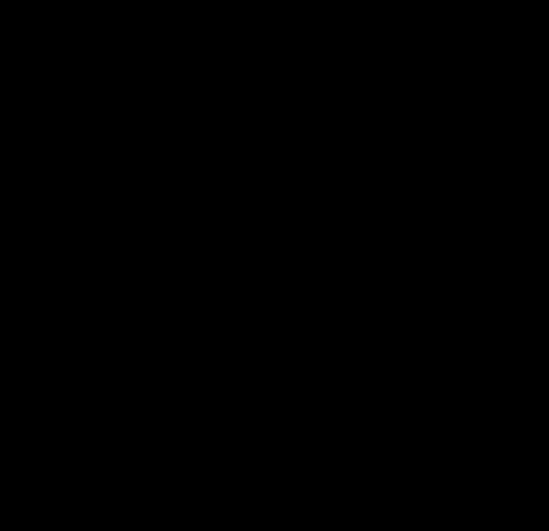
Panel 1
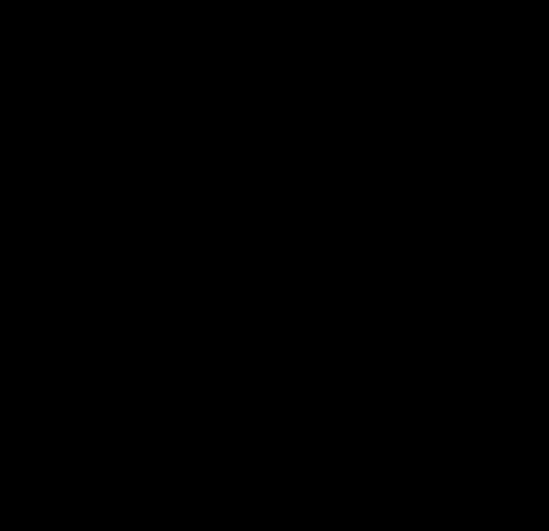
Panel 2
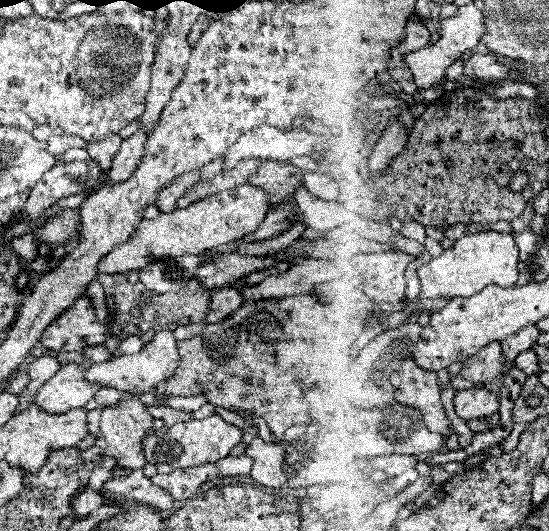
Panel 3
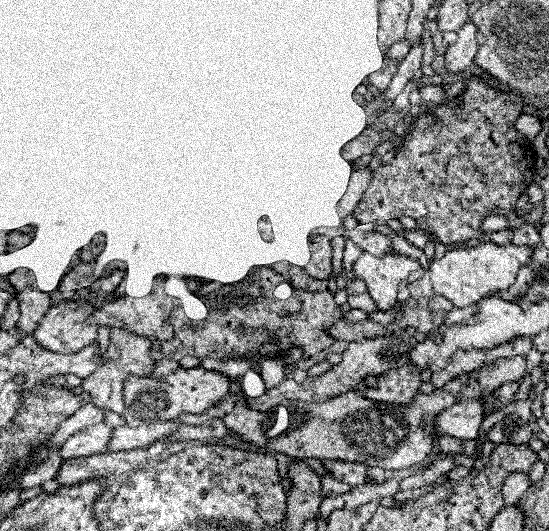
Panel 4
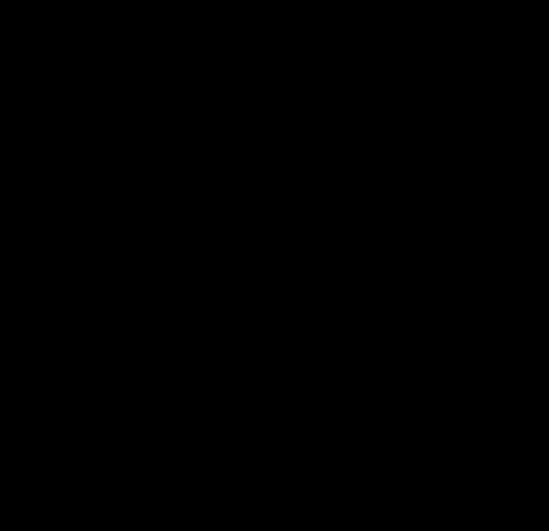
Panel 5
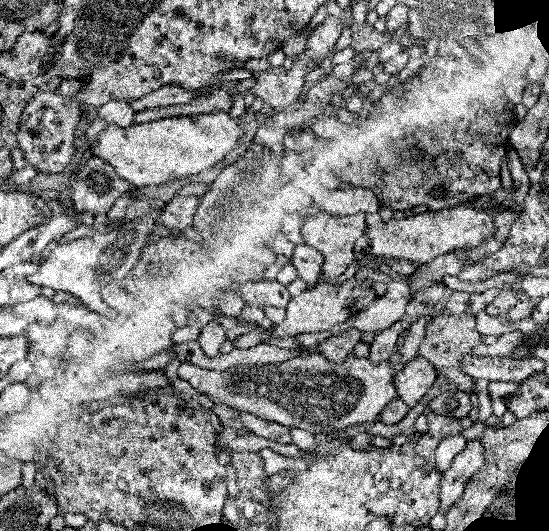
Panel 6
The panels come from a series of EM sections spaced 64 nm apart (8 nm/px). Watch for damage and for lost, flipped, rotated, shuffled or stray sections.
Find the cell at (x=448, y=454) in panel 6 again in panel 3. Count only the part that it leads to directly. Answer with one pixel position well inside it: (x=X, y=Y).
(x=542, y=486)

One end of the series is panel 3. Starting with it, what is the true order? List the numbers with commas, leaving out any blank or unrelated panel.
3, 4, 6

